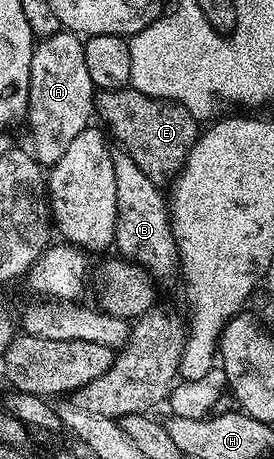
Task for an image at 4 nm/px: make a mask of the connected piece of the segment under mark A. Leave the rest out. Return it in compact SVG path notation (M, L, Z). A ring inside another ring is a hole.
M61 29L32 48L26 150L40 166L51 169L69 148L70 141L90 127L91 119L94 119L94 88L86 69L81 36Z

